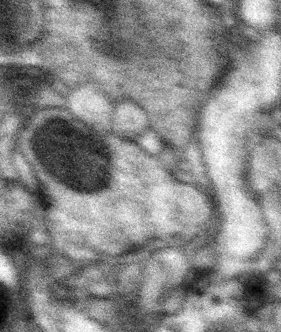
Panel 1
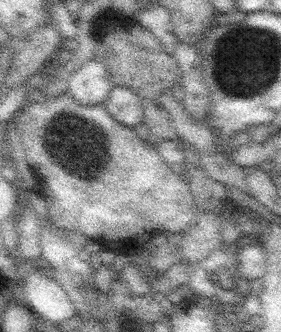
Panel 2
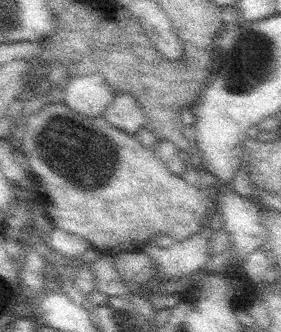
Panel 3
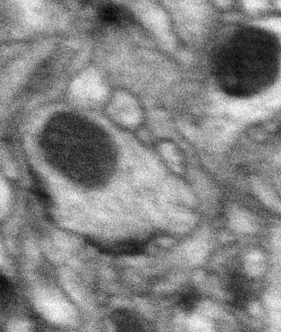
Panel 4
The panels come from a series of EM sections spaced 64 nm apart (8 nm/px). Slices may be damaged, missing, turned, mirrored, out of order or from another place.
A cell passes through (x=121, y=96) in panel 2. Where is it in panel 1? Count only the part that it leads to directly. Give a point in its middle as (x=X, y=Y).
(x=129, y=121)

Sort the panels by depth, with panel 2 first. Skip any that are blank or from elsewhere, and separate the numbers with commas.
2, 4, 3, 1

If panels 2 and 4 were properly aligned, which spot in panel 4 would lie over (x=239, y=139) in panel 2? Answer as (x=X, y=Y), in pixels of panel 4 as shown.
(x=239, y=139)

